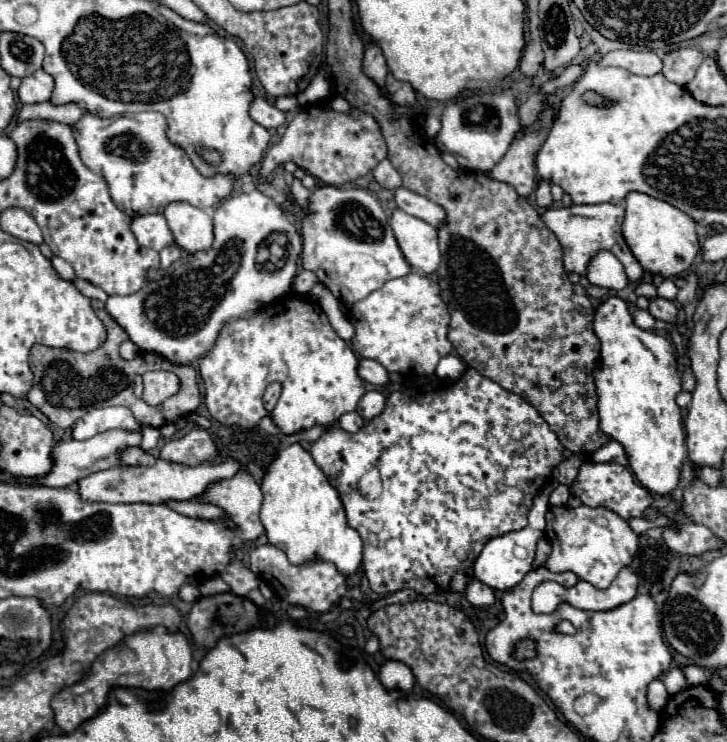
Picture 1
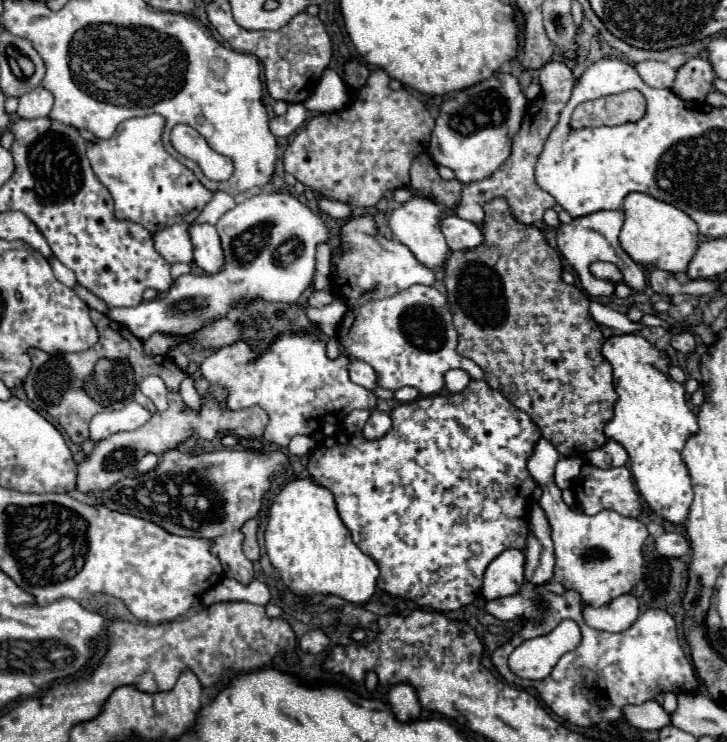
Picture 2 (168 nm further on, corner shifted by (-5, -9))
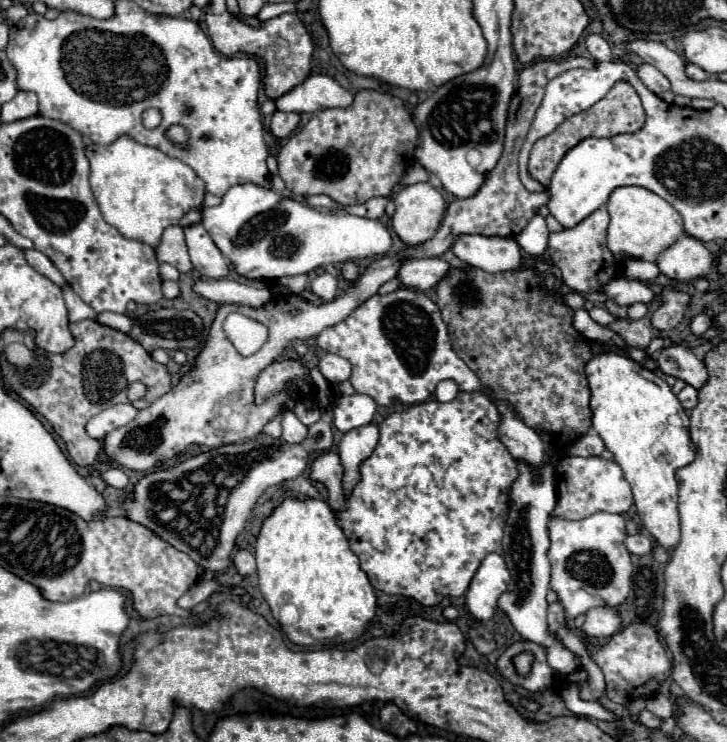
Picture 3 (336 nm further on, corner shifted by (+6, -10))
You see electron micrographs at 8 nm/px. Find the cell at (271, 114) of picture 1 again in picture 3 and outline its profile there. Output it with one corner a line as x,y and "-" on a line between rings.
277,111
277,113
273,113
273,119
271,119
271,131
273,131
275,137
285,139
285,137
289,137
297,129
299,121
301,121
301,117
297,113

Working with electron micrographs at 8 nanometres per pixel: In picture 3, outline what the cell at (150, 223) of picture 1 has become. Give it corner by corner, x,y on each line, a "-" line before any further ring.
167,227
161,239
161,245
155,249
159,263
171,263
179,273
193,271
193,263
189,259
183,227

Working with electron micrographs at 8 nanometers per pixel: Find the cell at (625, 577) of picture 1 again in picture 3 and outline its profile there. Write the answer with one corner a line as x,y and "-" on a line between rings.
597,607
597,609
591,609
591,611
583,613
583,615
579,615
573,621
573,625
585,637
591,637
591,639
607,639
607,637
611,637
613,633
619,631
621,619
619,619
619,613
615,609

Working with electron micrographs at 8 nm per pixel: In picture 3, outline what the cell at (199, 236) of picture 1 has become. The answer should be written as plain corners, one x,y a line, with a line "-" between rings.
201,223
185,227
185,237
195,271
209,279
223,279
229,275
227,259
221,255
221,251
217,249
217,245

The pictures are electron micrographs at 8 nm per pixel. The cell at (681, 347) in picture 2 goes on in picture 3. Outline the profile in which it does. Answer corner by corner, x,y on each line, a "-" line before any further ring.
671,345
671,347
663,349
657,359
657,367
665,375
677,377
695,389
701,389
709,377
705,363
699,361
689,349
681,347
681,345

